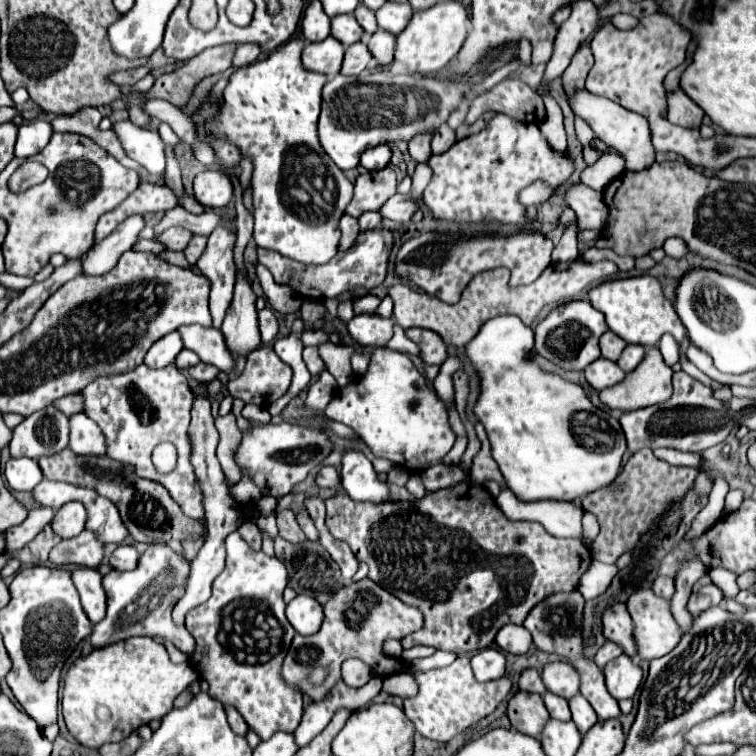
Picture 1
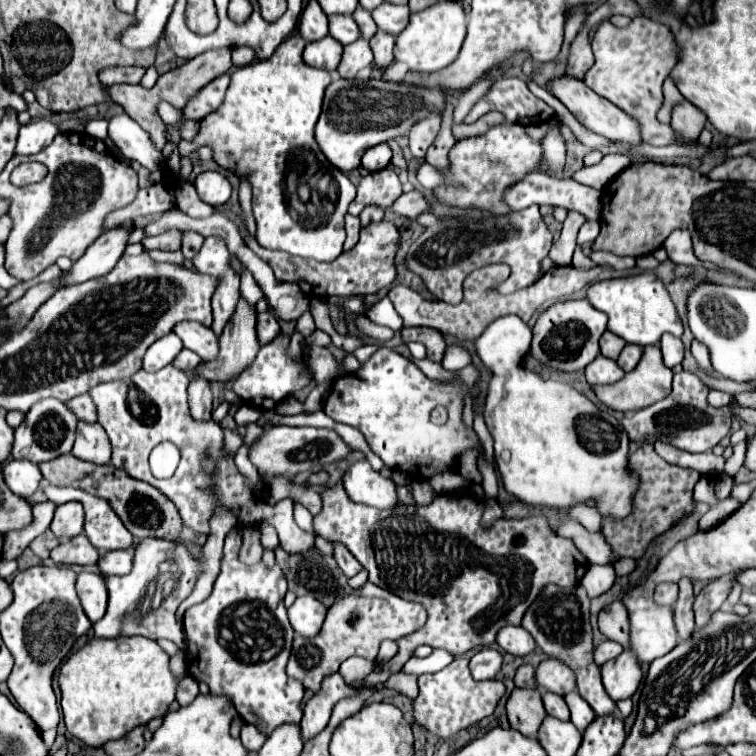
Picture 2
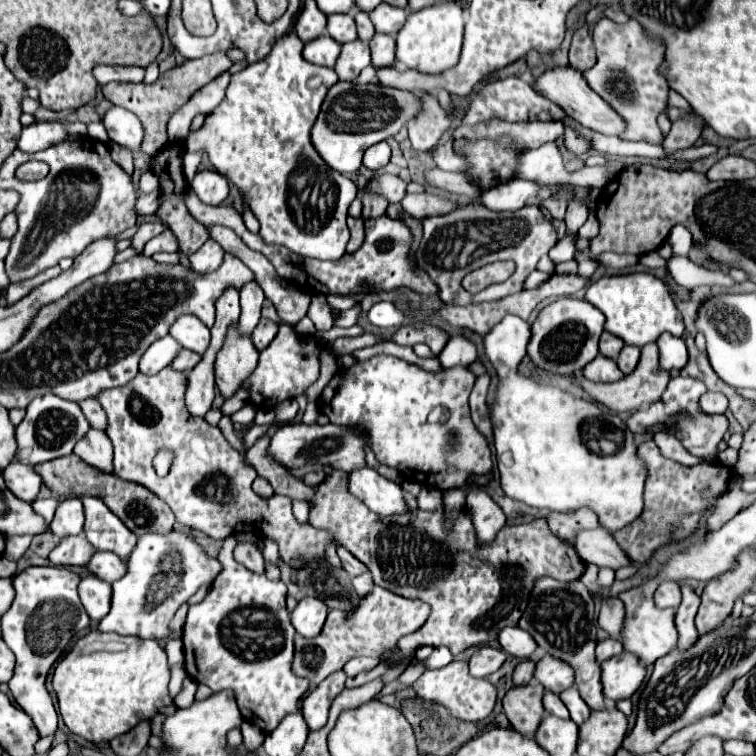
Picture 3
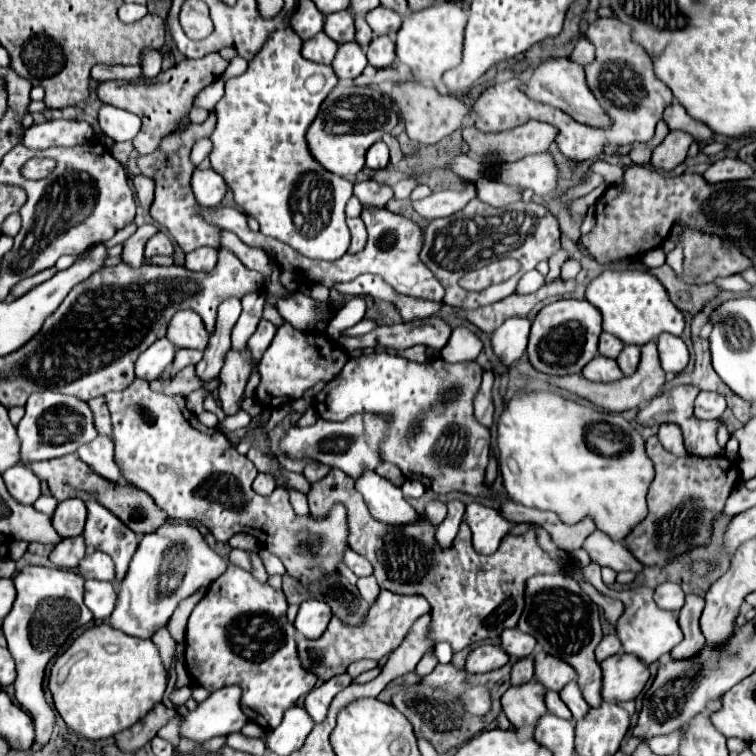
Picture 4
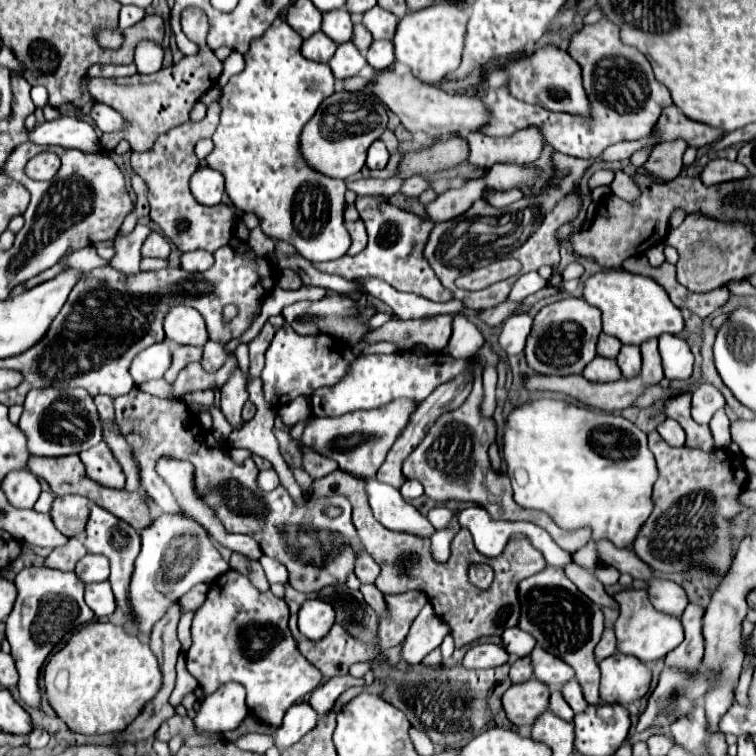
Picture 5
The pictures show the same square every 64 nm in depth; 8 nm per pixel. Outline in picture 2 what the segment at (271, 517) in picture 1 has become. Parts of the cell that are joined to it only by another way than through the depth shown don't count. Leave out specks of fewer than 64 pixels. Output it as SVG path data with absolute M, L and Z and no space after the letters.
M260 522L260 532L262 532L262 538L260 538L262 546L274 550L278 546L278 536L276 536L276 530L272 528L272 524L270 522Z

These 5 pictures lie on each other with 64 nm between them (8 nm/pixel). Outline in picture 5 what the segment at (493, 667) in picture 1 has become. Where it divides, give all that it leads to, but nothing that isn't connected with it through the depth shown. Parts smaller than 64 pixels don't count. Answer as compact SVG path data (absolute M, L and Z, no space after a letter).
M496 644L472 646L464 656L464 666L470 670L496 668L496 666L506 664L506 662L508 662L508 652L504 652L504 648L496 646Z

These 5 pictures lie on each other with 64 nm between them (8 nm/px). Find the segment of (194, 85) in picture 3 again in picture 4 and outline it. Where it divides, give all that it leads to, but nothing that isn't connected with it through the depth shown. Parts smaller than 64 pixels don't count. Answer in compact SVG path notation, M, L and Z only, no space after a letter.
M208 54L198 60L182 60L180 64L172 66L170 70L160 72L154 80L140 78L134 82L116 82L116 80L102 82L98 86L98 96L104 104L124 108L124 110L142 118L140 134L134 138L132 144L138 150L138 154L152 154L160 146L160 140L176 130L178 120L188 114L194 96L204 86L208 86L210 82L220 78L224 74L226 66L228 66L228 62L220 54Z

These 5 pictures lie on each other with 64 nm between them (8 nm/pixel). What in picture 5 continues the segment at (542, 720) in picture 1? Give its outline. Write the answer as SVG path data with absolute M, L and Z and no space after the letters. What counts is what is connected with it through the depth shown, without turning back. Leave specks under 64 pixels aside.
M532 678L524 684L510 686L502 696L502 706L514 726L534 724L534 720L548 710L548 696L548 686Z

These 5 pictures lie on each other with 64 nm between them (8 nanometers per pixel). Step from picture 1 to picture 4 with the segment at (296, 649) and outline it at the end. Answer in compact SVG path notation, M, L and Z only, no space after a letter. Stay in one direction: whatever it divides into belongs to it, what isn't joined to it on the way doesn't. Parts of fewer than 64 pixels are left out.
M380 590L378 598L374 600L374 604L370 606L370 610L366 612L366 616L360 624L356 624L356 626L342 624L340 618L332 616L326 632L320 638L308 640L302 634L296 634L300 662L308 672L314 672L318 682L326 682L328 678L346 672L348 664L354 660L360 660L360 658L380 660L380 658L388 656L408 634L412 624L420 616L424 616L424 612L430 612L430 604L422 596L400 596L400 594L394 594L388 590Z

